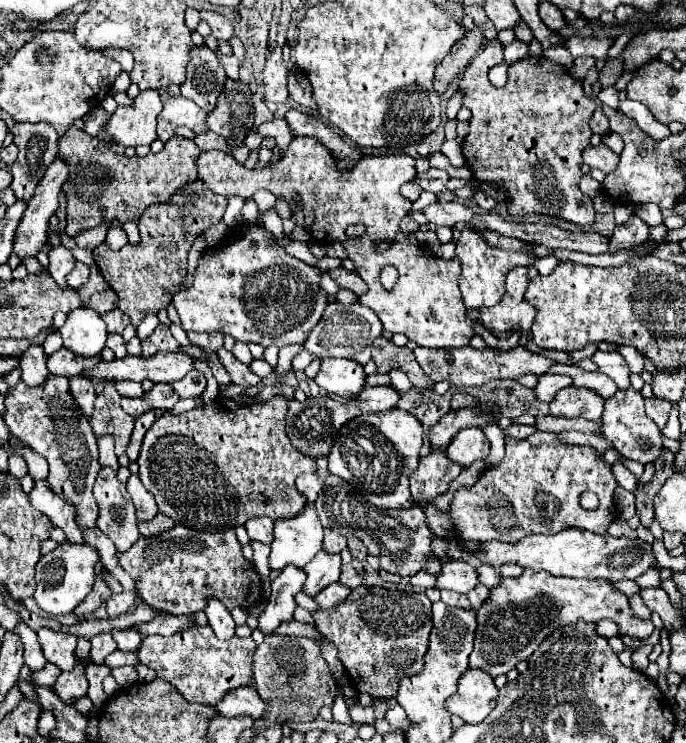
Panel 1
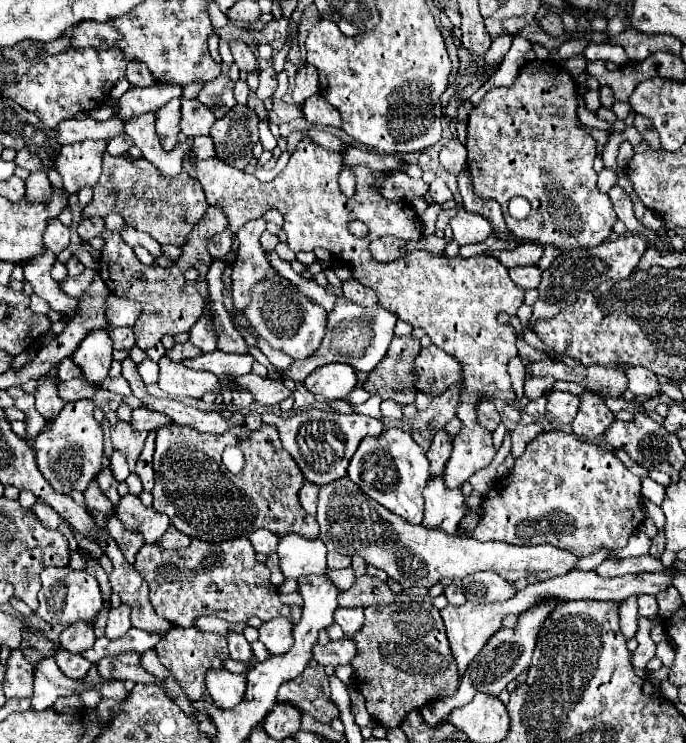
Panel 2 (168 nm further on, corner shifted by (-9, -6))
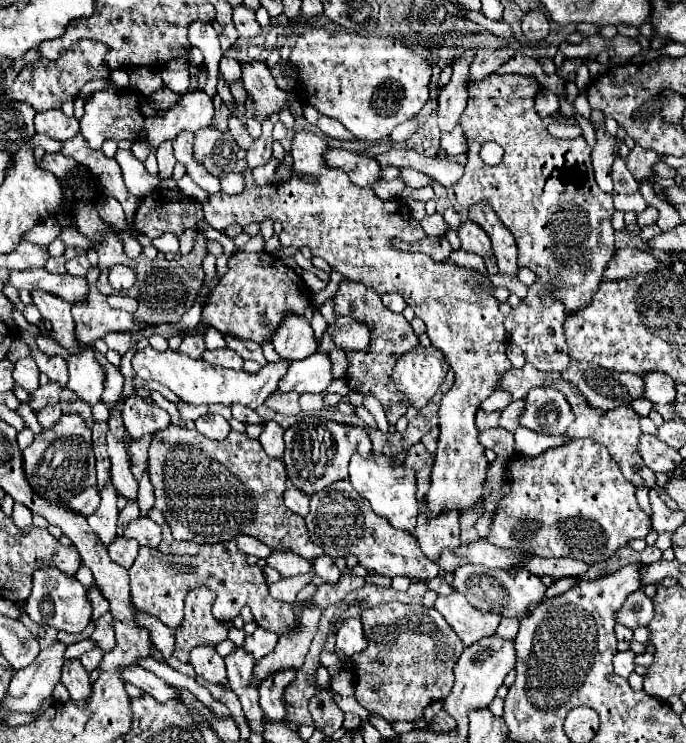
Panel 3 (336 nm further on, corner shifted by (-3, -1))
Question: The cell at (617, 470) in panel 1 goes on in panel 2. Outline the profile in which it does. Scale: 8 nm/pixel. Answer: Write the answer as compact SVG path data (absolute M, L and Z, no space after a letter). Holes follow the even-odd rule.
M644 478L642 480L642 496L646 496L648 500L652 500L656 506L661 506L664 500L664 486L650 480L650 478Z

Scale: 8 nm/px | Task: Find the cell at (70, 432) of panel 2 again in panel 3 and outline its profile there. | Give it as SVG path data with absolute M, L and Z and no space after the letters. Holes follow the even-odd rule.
M64 413L52 429L42 429L24 449L24 469L34 491L50 501L64 503L68 497L80 493L80 489L96 485L92 431L86 427L78 413Z

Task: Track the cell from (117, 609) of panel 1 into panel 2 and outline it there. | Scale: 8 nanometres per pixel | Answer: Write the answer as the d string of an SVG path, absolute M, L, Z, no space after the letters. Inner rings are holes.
M126 606L110 608L108 624L106 624L106 638L116 640L116 638L124 636L130 628L132 628L132 624L130 624L130 612L126 610Z

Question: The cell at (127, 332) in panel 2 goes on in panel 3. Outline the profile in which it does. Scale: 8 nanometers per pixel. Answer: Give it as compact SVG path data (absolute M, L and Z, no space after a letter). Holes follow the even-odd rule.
M108 333L108 337L104 337L108 349L118 351L120 355L124 355L130 349L130 335L128 333Z

